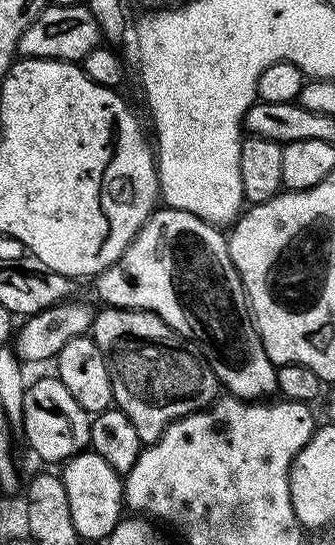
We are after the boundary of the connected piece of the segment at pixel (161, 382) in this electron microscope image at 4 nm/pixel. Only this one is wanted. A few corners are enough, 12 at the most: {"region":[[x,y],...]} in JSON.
{"region":[[105,307],[91,336],[142,446],[212,405],[194,342],[143,309]]}

